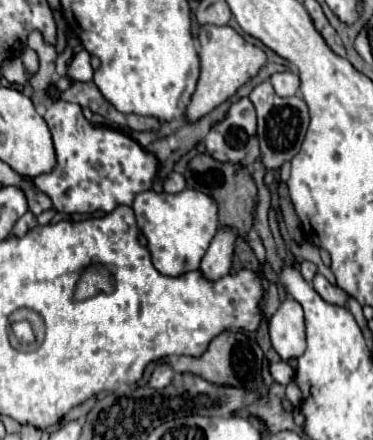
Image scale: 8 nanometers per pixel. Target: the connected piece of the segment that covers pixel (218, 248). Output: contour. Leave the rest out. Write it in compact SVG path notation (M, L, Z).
M218 228L218 234L214 236L214 240L200 264L200 272L204 278L208 278L208 282L216 282L228 274L228 270L232 266L234 240L236 240L234 230Z

